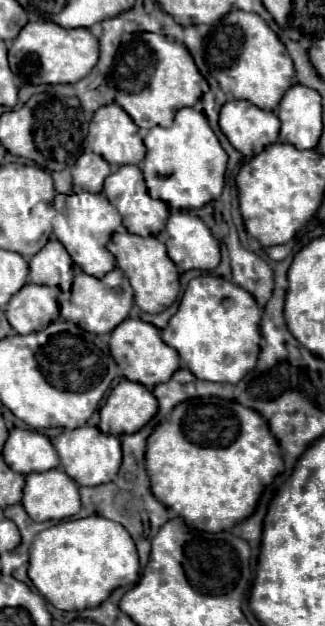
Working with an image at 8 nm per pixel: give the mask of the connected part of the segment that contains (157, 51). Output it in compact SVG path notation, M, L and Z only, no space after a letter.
M134 33L134 35L126 37L124 43L120 45L116 57L114 57L114 65L112 65L112 71L108 75L108 85L114 91L114 101L142 129L152 129L156 125L170 127L178 109L192 107L208 91L208 83L198 73L198 69L194 65L194 59L188 53L188 49L182 43L172 41L172 39L168 39L160 33Z

